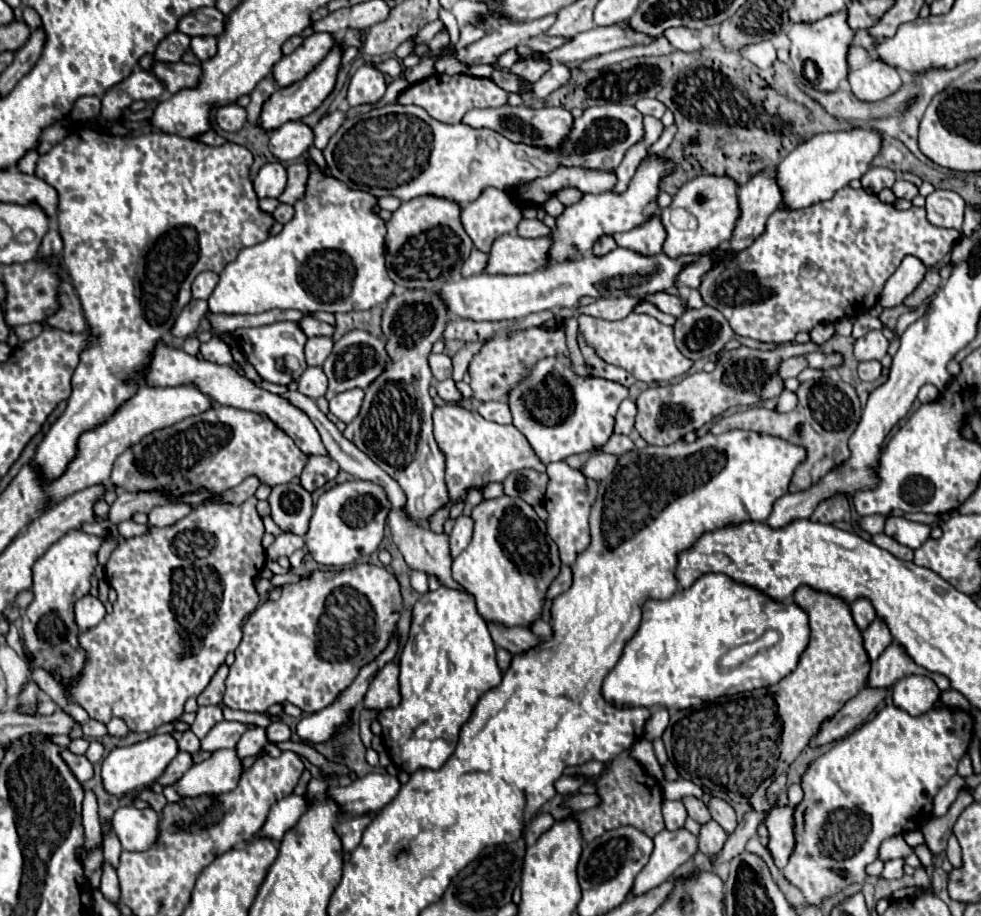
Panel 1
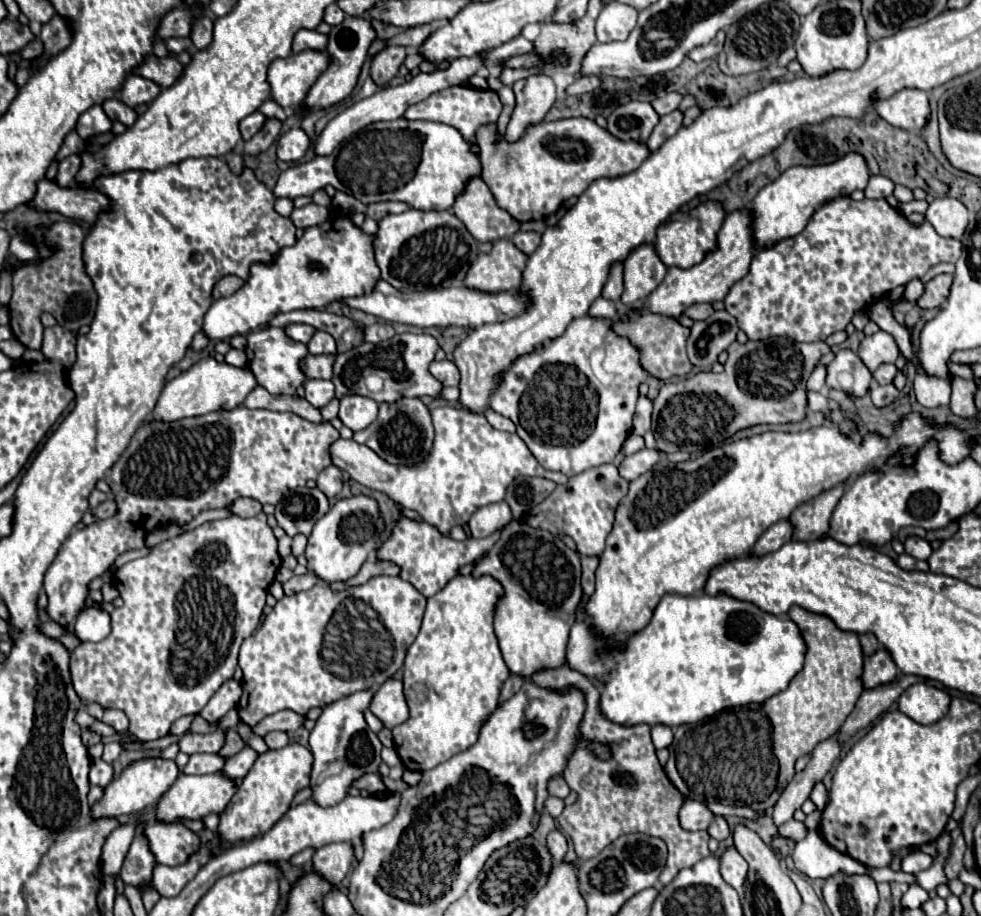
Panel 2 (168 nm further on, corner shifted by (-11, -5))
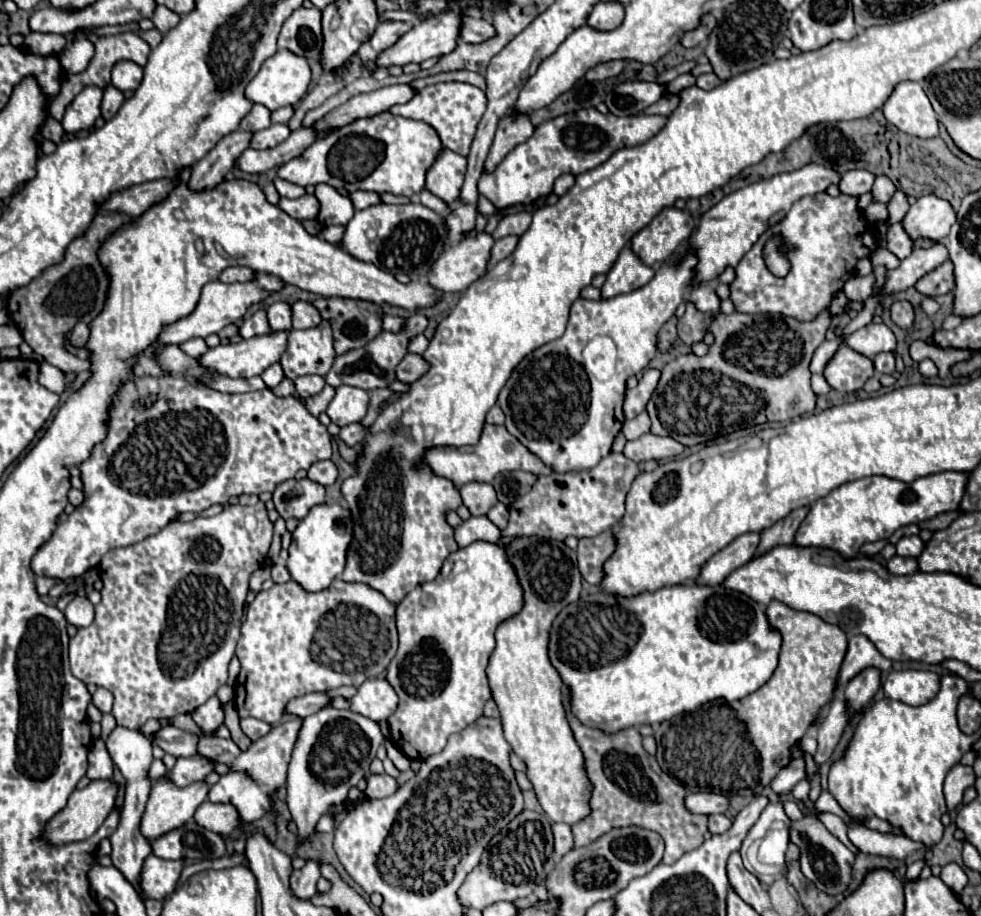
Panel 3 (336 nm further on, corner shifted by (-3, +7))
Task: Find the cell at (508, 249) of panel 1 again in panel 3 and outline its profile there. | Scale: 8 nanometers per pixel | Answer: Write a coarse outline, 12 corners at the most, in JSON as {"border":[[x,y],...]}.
{"border":[[479,232],[445,248],[429,284],[463,292],[487,272],[493,238]]}

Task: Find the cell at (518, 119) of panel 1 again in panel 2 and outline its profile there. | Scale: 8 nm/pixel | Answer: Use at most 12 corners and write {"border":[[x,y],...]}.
{"border":[[589,118],[475,132],[483,180],[519,222],[545,220],[649,156]]}

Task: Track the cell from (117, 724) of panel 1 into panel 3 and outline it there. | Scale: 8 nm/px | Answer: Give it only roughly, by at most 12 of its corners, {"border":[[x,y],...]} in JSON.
{"border":[[97,688],[93,704],[101,712],[111,712],[113,696],[105,688]]}

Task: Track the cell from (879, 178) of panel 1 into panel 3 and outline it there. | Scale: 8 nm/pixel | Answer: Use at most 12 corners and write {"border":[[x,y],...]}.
{"border":[[863,170],[845,172],[841,194],[861,196],[871,190],[875,176]]}

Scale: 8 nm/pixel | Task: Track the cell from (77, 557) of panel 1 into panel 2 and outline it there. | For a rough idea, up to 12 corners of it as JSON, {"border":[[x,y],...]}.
{"border":[[293,412],[141,424],[105,476],[111,520],[45,572],[75,634],[89,582],[147,532],[239,496],[277,504],[339,432]]}

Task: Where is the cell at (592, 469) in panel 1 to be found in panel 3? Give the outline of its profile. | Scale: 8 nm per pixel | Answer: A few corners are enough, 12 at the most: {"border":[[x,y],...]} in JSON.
{"border":[[643,434],[625,444],[635,462],[675,458],[685,446],[669,436]]}

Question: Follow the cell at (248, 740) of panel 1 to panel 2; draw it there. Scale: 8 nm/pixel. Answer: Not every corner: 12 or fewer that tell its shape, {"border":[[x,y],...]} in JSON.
{"border":[[247,744],[231,756],[223,774],[243,778],[259,758]]}

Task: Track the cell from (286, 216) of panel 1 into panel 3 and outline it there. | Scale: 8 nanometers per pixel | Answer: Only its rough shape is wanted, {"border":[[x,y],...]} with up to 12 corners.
{"border":[[305,194],[289,200],[279,198],[277,206],[291,218],[315,220],[319,214],[317,196]]}

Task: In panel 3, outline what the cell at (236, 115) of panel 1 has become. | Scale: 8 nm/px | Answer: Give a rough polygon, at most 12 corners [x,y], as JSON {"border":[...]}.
{"border":[[253,104],[241,130],[257,132],[271,126],[271,112]]}

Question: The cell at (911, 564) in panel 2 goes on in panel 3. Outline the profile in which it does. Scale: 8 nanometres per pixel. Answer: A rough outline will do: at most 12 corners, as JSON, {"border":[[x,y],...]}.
{"border":[[893,556],[887,562],[887,572],[907,576],[917,572],[915,558]]}

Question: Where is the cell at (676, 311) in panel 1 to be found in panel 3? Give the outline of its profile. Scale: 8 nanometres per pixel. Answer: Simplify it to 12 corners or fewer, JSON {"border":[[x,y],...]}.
{"border":[[701,284],[689,294],[705,314],[719,312],[721,304],[713,284]]}

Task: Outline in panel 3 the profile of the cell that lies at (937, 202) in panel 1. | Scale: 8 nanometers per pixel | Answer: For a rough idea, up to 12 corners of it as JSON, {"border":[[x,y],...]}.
{"border":[[921,196],[903,216],[911,240],[945,240],[955,222],[947,200]]}

